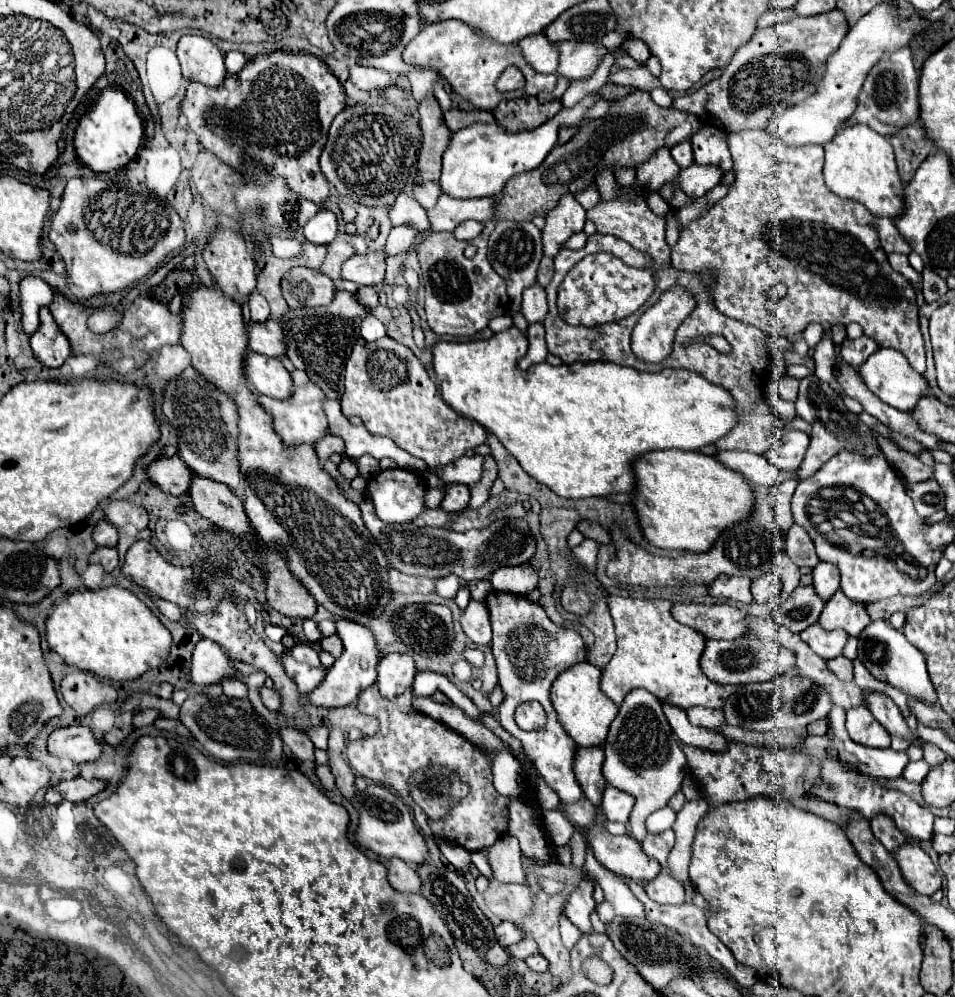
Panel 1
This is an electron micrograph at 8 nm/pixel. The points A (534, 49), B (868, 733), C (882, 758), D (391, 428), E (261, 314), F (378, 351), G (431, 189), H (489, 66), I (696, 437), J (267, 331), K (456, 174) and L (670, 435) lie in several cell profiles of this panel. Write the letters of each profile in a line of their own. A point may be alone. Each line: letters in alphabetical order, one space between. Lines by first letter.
A
B
C
D F
E
G
H
I L
J
K

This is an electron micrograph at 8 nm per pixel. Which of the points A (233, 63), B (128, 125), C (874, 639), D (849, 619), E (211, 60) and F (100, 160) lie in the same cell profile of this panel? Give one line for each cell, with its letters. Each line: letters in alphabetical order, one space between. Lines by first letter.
A
B F
C
D
E

